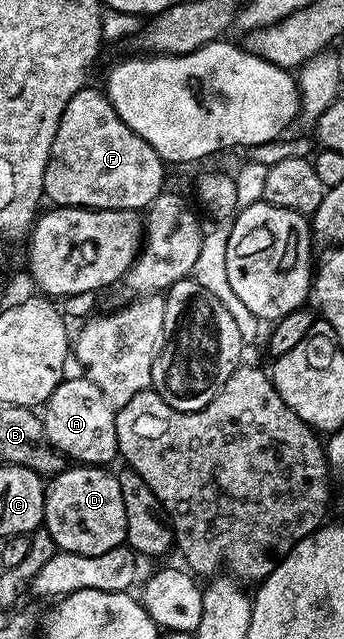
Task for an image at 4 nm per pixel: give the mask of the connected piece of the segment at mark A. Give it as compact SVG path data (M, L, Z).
M79 374L65 378L53 390L41 412L43 435L48 444L59 449L64 457L71 456L79 466L107 466L111 459L119 456L119 443L115 429L116 409L101 394L101 390L88 380L86 375Z

